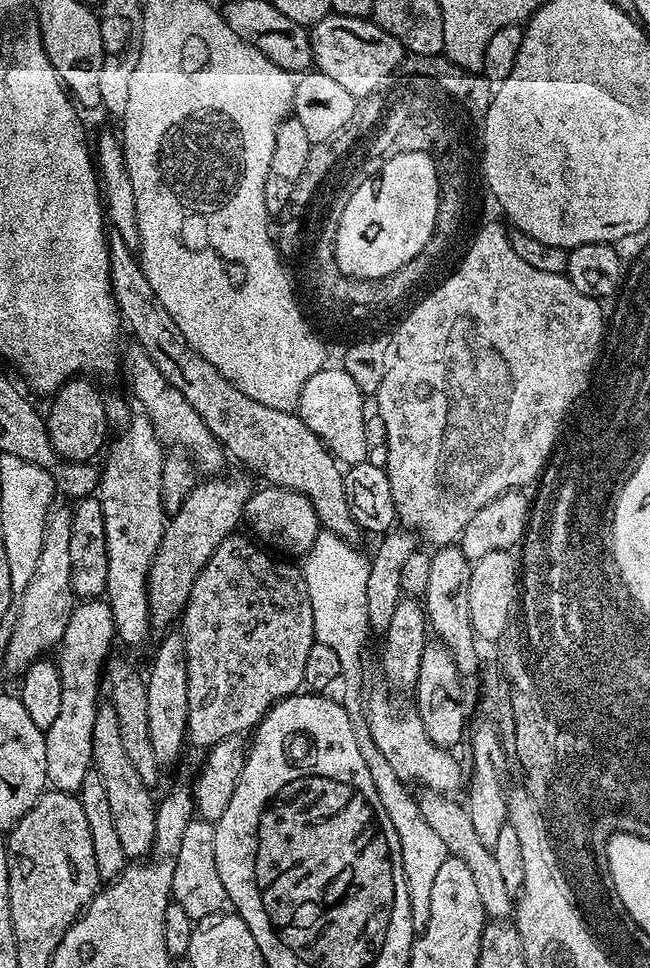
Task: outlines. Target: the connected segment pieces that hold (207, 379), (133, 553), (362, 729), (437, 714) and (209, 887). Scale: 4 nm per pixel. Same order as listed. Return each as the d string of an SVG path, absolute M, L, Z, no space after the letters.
M108 232L108 253L110 254L110 274L112 275L112 293L116 296L116 305L120 309L123 323L133 332L135 343L146 350L150 362L166 374L166 382L182 390L182 398L198 410L198 416L220 444L229 453L232 452L248 467L260 476L265 476L269 485L292 488L309 498L317 512L319 527L342 536L349 542L359 541L362 529L352 507L348 504L348 495L344 485L344 472L335 456L302 422L295 411L274 410L274 406L262 406L254 402L234 382L230 382L178 330L174 318L166 311L166 306L158 302L158 294L146 282L137 253L122 242L122 234Z
M137 414L125 426L124 433L114 440L107 449L108 461L102 467L98 485L108 555L106 599L119 643L140 644L147 638L148 628L153 627L148 609L148 575L166 525L162 502L162 466L166 448L143 414Z
M357 723L355 730L358 750L362 750L362 758L366 758L366 766L370 766L370 778L374 778L378 798L382 798L382 806L390 817L390 822L394 822L394 834L398 834L398 842L402 846L402 870L410 894L412 926L413 929L420 930L430 918L430 890L434 887L434 878L442 867L442 862L446 862L448 857L446 842L442 842L442 838L438 838L438 833L434 831L434 826L430 826L430 822L422 818L419 799L408 793L410 790L405 781L400 780L398 774L394 774L394 770L391 769L390 762L382 758L382 750L378 750L367 723Z
M428 642L422 653L421 670L414 689L416 695L415 711L418 713L426 734L440 748L455 749L460 739L465 739L464 723L470 716L462 696L463 679L452 657L452 651L443 642Z
M194 818L189 826L186 826L181 849L175 862L172 898L176 904L182 906L194 922L209 917L210 914L227 915L233 911L229 891L226 890L226 886L222 886L222 878L218 875L217 863L214 859L215 833L216 827L211 821Z

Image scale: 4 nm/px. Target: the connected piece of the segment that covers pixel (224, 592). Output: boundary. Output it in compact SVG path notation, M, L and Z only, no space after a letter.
M233 534L228 536L224 541L218 546L218 550L214 550L214 554L206 562L206 566L202 571L199 572L195 582L193 583L193 588L190 590L188 603L185 604L182 611L182 623L184 622L184 628L182 627L182 635L184 637L184 653L186 654L186 674L188 675L188 693L190 694L190 710L188 711L188 739L187 743L192 744L196 748L201 748L201 750L207 750L213 748L218 742L222 742L226 738L231 736L240 736L244 734L244 731L255 729L256 725L259 724L260 719L265 716L270 709L272 709L280 700L285 700L287 696L295 696L305 687L304 675L306 674L306 657L310 655L310 646L316 643L316 635L314 634L314 610L310 606L310 594L308 593L308 587L306 586L306 578L304 577L303 571L299 567L296 568L292 564L287 564L284 560L275 560L268 552L263 552L258 545L255 544L257 541L255 539L247 540L246 537L240 536L241 534Z

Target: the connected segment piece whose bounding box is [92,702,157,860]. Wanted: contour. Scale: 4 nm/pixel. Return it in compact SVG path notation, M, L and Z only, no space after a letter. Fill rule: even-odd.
M104 702L96 709L94 718L94 738L92 739L92 768L98 773L103 786L106 789L106 798L109 799L110 814L113 815L114 830L117 831L121 840L123 853L130 860L143 859L152 849L154 842L154 831L157 825L156 820L156 800L153 799L149 785L142 782L138 775L138 770L134 770L134 765L130 763L130 758L126 755L126 750L122 750L122 737L118 735L118 718L114 714L111 703Z

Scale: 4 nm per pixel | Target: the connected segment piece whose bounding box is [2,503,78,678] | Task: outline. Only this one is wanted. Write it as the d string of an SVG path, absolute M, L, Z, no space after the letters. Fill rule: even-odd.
M57 503L48 513L42 551L38 554L34 574L30 577L30 582L26 582L26 590L18 597L14 634L10 634L6 654L2 657L5 670L15 678L23 677L37 660L47 657L48 651L51 648L53 651L59 645L62 634L66 634L66 622L77 606L78 598L70 582L71 525L72 508Z

